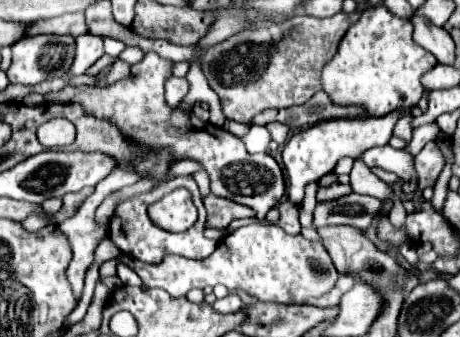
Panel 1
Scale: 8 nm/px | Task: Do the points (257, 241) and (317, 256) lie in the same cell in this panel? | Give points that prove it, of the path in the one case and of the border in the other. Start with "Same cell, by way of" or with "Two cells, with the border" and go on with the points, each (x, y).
Same cell, by way of (287, 249)

